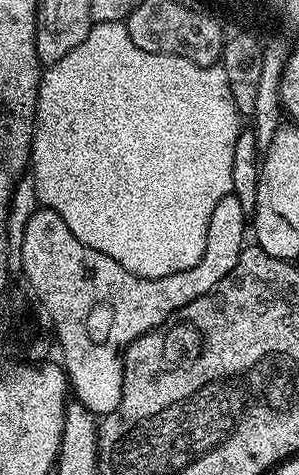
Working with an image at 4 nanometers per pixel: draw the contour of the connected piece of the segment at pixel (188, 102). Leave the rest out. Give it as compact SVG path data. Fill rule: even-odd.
M115 21L109 25L95 23L91 33L82 39L82 43L78 43L78 47L74 47L74 51L62 55L62 59L43 70L36 100L36 131L32 134L30 162L30 177L36 186L36 200L41 206L54 210L64 220L66 227L74 231L75 237L86 243L86 247L94 247L94 251L110 255L114 263L126 267L126 271L134 275L158 279L162 275L193 269L208 251L208 230L213 228L212 216L216 208L223 203L224 196L227 198L232 192L232 148L238 143L241 128L242 116L231 97L226 71L221 64L195 65L174 55L142 51L142 47L130 39L125 22ZM92 49L96 49L96 61L88 61L88 57L92 57Z

